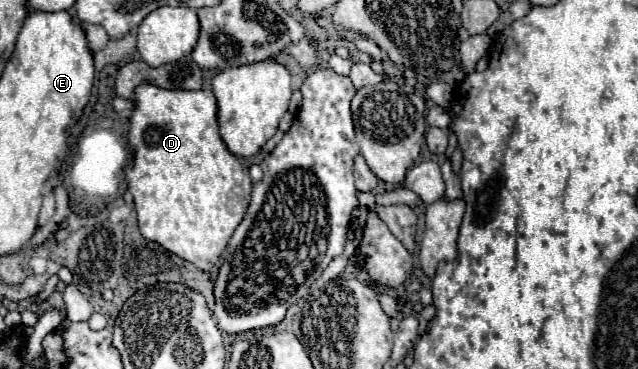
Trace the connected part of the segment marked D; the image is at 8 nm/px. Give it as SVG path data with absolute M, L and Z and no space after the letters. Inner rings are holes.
M145 82L145 84L139 84L135 88L135 100L133 100L133 104L135 106L131 110L131 118L129 118L131 126L129 126L129 134L127 134L129 146L133 150L133 166L127 170L127 186L129 186L129 192L133 194L133 200L135 200L135 210L137 210L137 218L139 218L139 230L141 230L141 234L147 240L157 242L167 252L177 254L179 258L195 264L201 270L209 270L223 256L223 252L227 248L227 242L229 242L229 236L233 236L233 228L237 228L237 224L241 224L241 220L243 220L243 216L247 212L247 206L249 206L251 188L253 188L247 166L241 162L241 158L237 158L235 154L231 154L227 150L227 146L223 144L223 140L219 136L217 100L215 100L213 92L209 92L209 90L165 90L165 88L159 88L159 86L153 86L153 84Z

